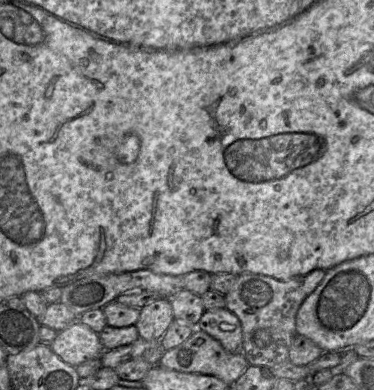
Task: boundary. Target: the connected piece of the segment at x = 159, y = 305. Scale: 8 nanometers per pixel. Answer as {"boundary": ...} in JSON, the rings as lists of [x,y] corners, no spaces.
{"boundary":[[[160,298],[140,309],[135,326],[141,339],[156,340],[162,338],[174,319],[171,302]]]}

